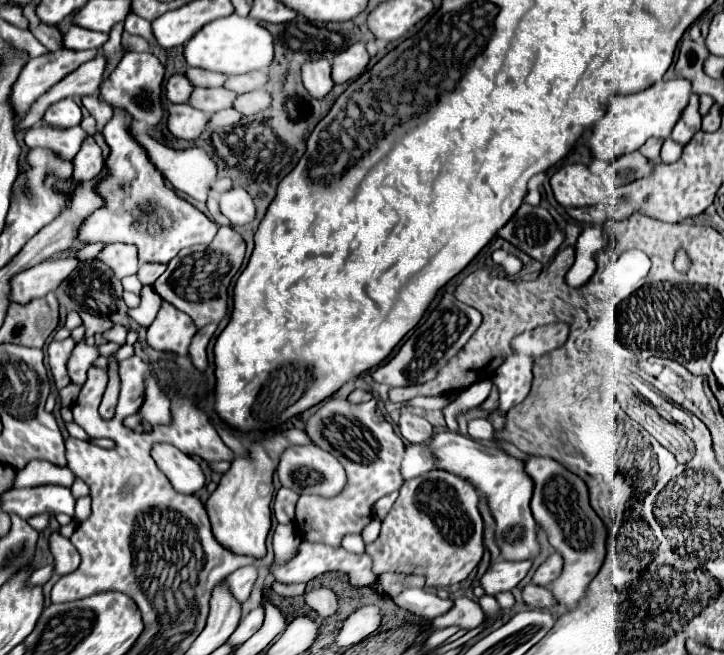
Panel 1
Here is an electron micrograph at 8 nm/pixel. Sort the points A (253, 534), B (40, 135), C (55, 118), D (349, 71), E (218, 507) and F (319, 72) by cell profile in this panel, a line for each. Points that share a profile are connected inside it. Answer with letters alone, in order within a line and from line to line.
A E
B
C
D
F

